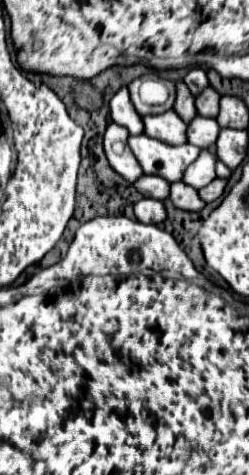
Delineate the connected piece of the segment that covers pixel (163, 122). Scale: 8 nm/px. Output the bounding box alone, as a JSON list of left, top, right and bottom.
[144,110,186,144]

